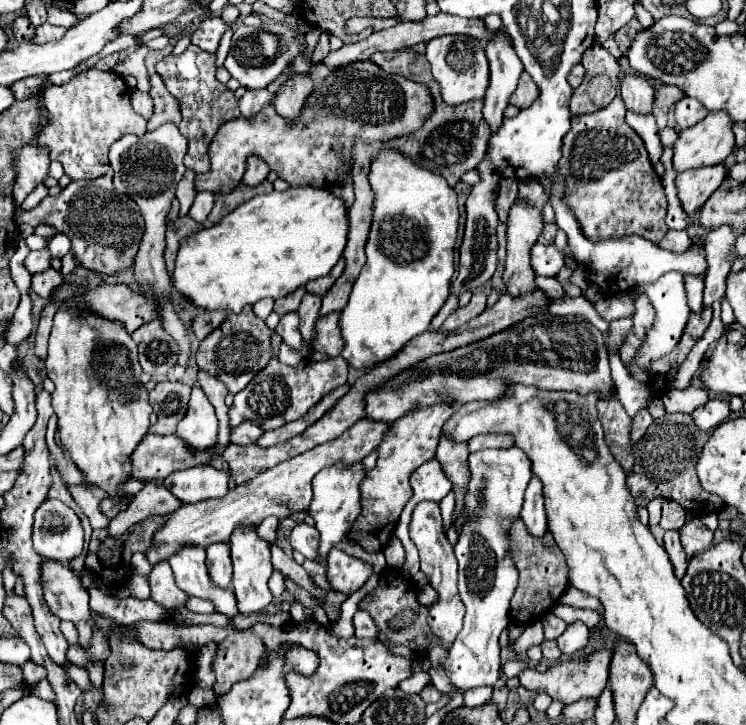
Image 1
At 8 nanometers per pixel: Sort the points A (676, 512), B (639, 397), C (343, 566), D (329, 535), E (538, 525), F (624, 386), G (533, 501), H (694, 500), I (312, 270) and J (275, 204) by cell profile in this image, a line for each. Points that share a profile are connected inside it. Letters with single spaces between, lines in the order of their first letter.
A
B F
C
D
E G
H
I J

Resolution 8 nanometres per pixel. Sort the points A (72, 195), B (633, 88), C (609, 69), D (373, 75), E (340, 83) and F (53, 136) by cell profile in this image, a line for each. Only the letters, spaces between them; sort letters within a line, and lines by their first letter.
A
B
C
D E
F

